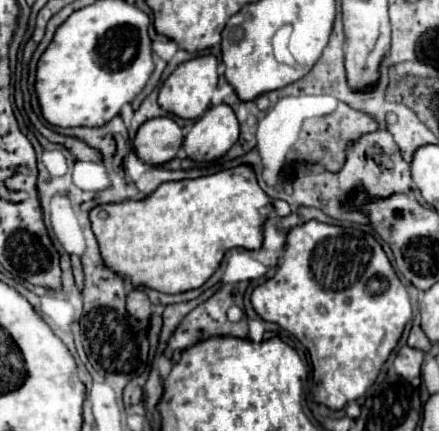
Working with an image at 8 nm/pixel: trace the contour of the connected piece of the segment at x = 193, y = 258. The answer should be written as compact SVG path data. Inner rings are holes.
M249 166L221 170L195 180L165 182L151 196L141 200L123 200L99 204L89 212L93 234L97 238L103 264L121 278L129 278L133 286L147 286L165 294L179 294L201 288L213 276L225 252L231 248L259 248L259 226L273 210L271 200L259 188L255 172Z

